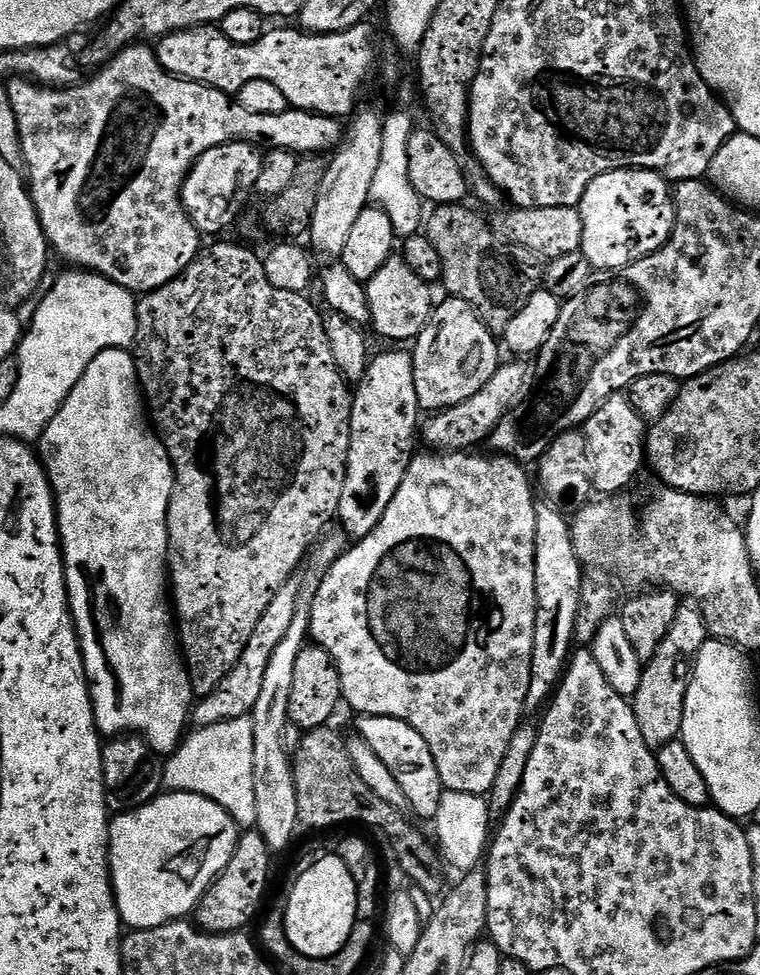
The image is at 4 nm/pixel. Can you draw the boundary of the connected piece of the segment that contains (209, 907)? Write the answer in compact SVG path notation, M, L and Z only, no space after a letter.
M248 830L236 844L230 862L216 875L216 881L204 891L204 897L196 903L194 923L202 932L211 936L231 936L245 931L244 927L256 916L264 891L268 888L268 875L272 872L273 853L269 852L262 834Z

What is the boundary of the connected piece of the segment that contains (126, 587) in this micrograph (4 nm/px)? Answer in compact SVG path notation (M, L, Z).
M107 348L106 350L102 350L102 354L98 354L98 358L94 358L94 362L90 362L90 366L86 366L86 374L82 374L78 386L74 386L74 390L70 390L66 402L60 407L58 414L54 414L50 426L46 426L46 430L40 435L38 455L41 464L44 466L44 472L52 484L52 495L56 498L56 531L60 533L60 551L64 554L64 577L66 578L66 590L68 591L68 609L72 612L72 621L76 624L76 637L80 639L80 649L84 655L84 669L88 675L88 686L92 694L92 709L94 710L94 718L96 719L96 730L108 738L115 738L121 734L142 736L147 740L153 752L157 754L171 754L180 747L186 735L186 729L190 724L190 713L194 707L192 683L188 677L188 670L184 666L181 649L178 647L178 632L174 627L174 608L170 603L170 577L168 574L168 499L172 497L174 477L172 474L172 460L168 456L168 451L165 450L164 444L161 442L160 437L156 435L153 425L146 415L146 404L142 399L140 380L136 377L136 357L129 349Z

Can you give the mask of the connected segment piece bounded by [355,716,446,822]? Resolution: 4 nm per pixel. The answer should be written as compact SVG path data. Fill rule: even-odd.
M360 716L355 731L386 762L390 774L394 774L398 786L402 786L402 794L406 794L406 802L413 817L421 816L428 822L435 821L438 806L445 794L445 786L438 774L438 766L434 762L434 754L430 754L430 746L426 746L426 738L414 730L406 722L398 718L385 716Z

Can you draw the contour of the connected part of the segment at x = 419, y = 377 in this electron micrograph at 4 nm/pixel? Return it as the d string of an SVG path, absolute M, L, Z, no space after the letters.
M444 298L441 304L439 301L411 349L414 390L418 390L421 409L428 414L445 412L466 402L466 398L474 398L474 394L478 394L500 369L500 352L502 348L497 337L469 304L455 298Z

